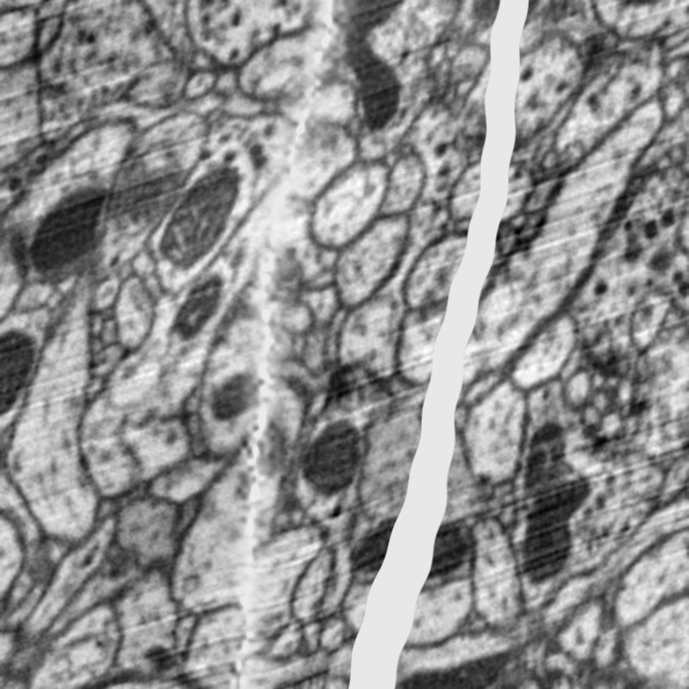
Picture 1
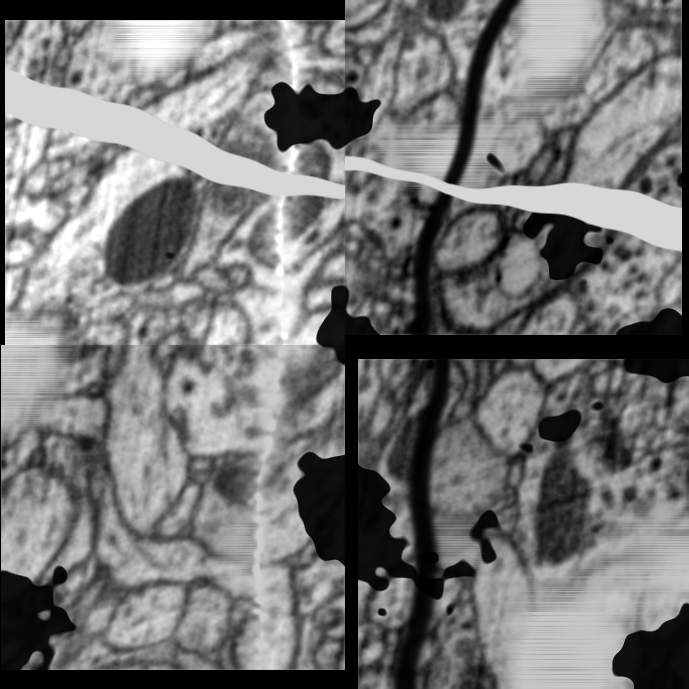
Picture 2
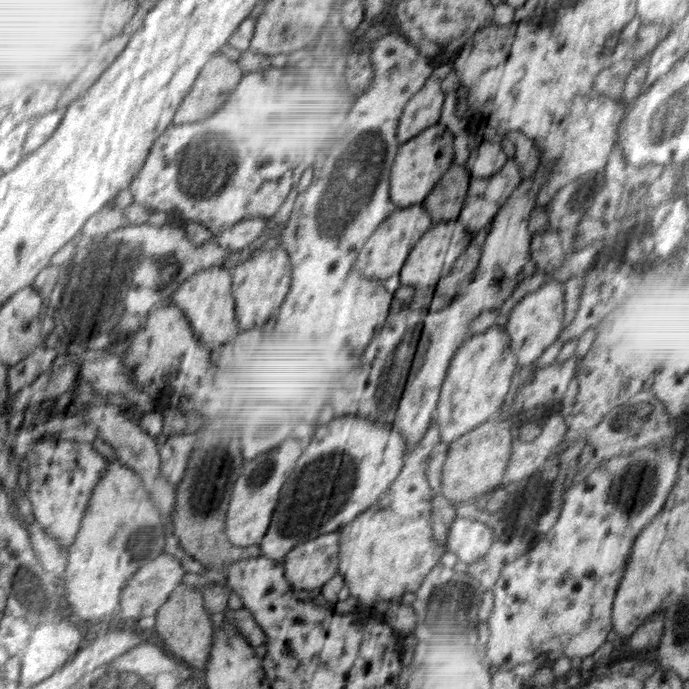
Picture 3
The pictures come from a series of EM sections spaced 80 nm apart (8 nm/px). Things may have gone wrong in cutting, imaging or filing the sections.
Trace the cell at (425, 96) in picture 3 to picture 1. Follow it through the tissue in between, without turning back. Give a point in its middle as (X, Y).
(335, 151)

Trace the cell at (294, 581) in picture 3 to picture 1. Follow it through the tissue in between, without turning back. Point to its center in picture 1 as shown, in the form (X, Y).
(308, 599)

